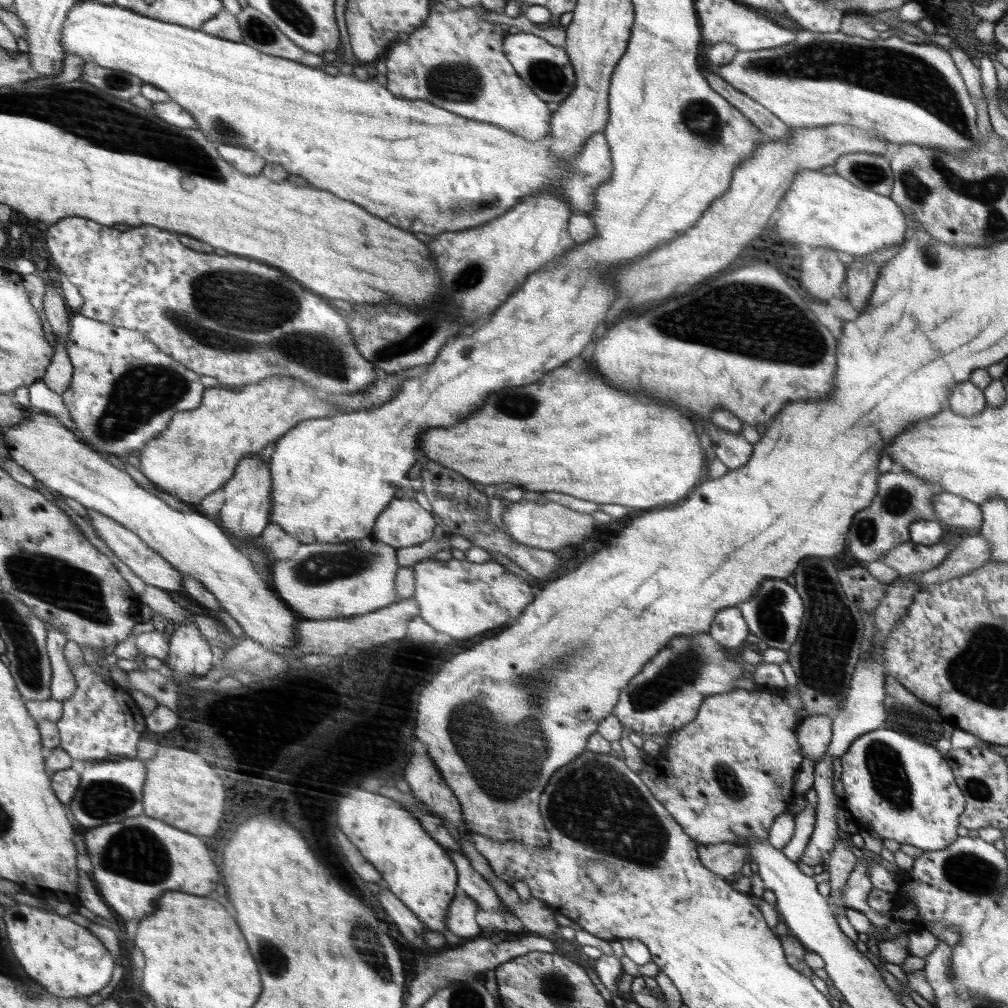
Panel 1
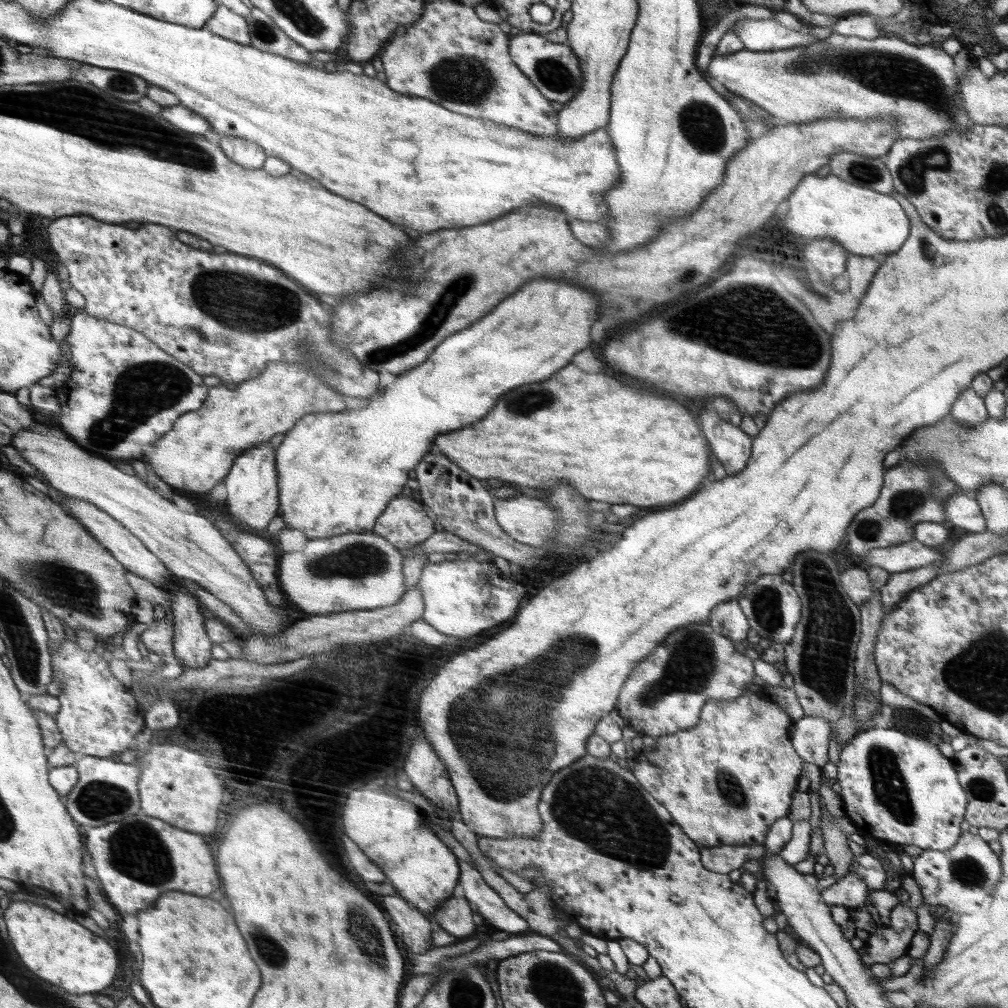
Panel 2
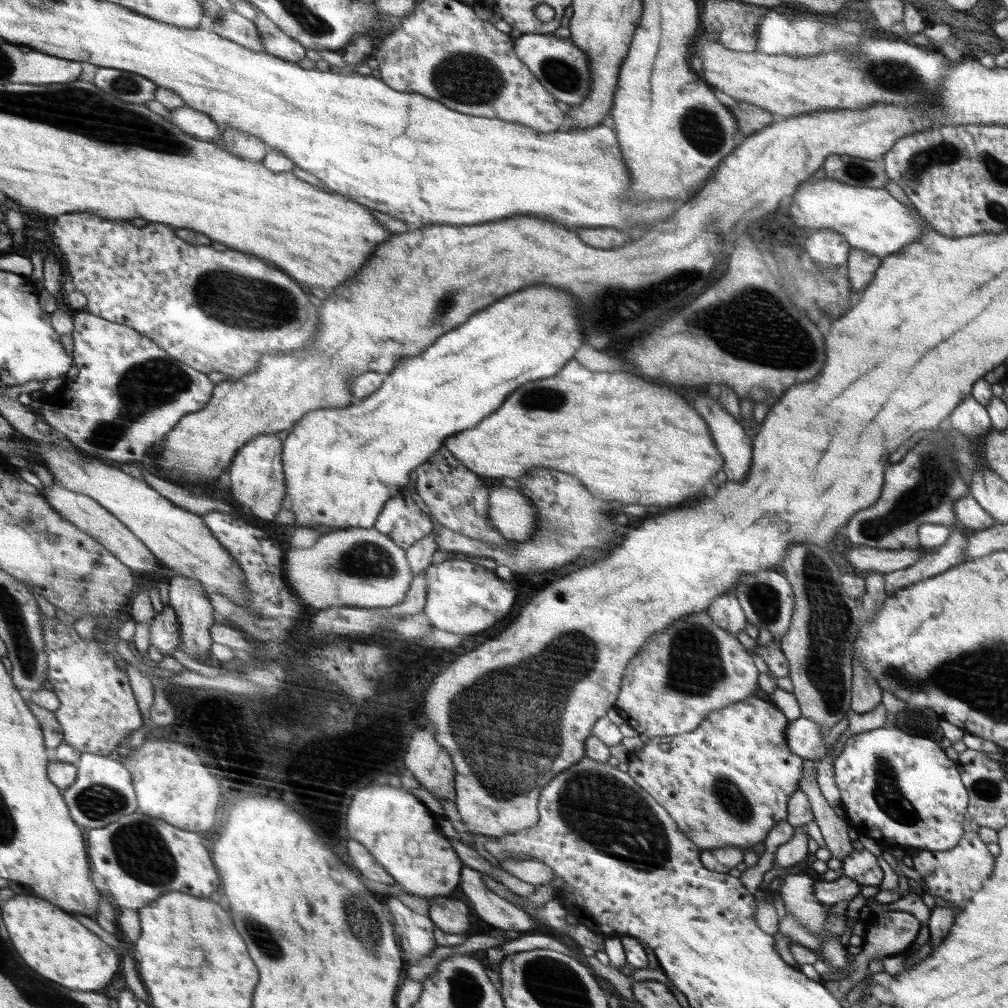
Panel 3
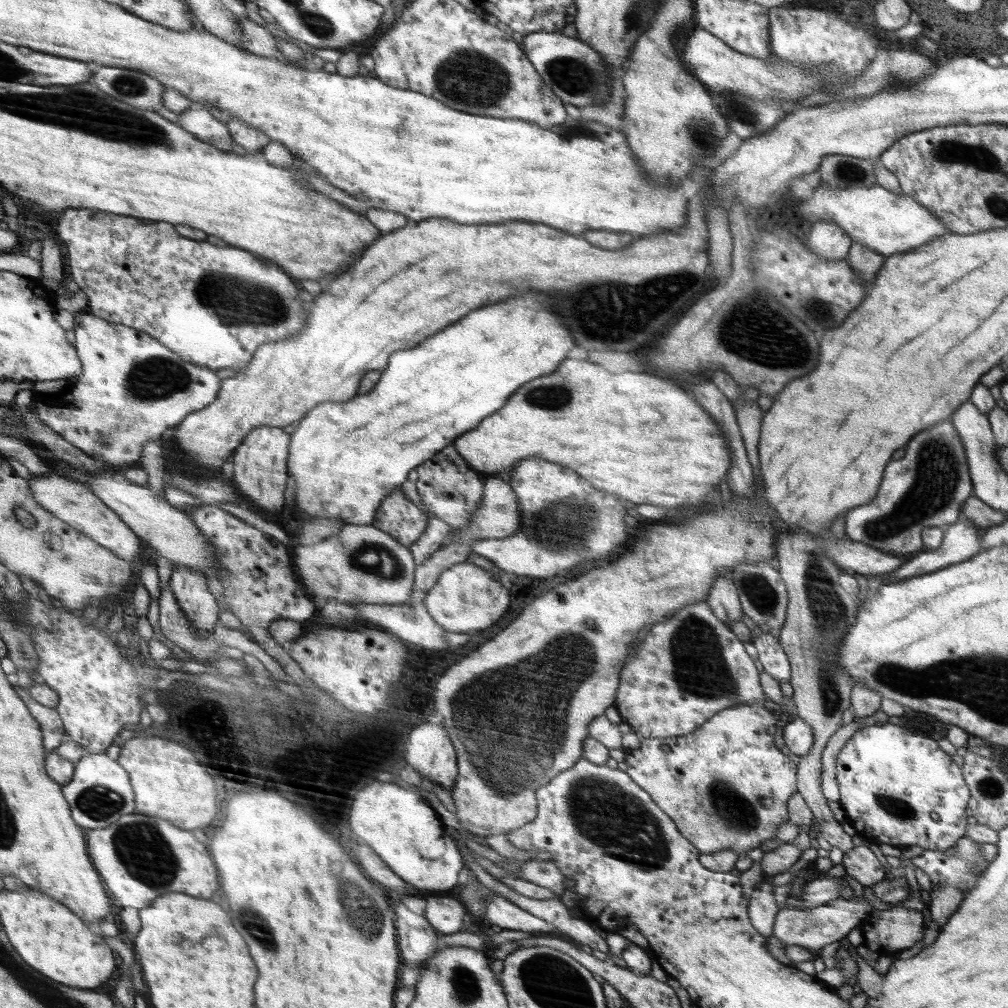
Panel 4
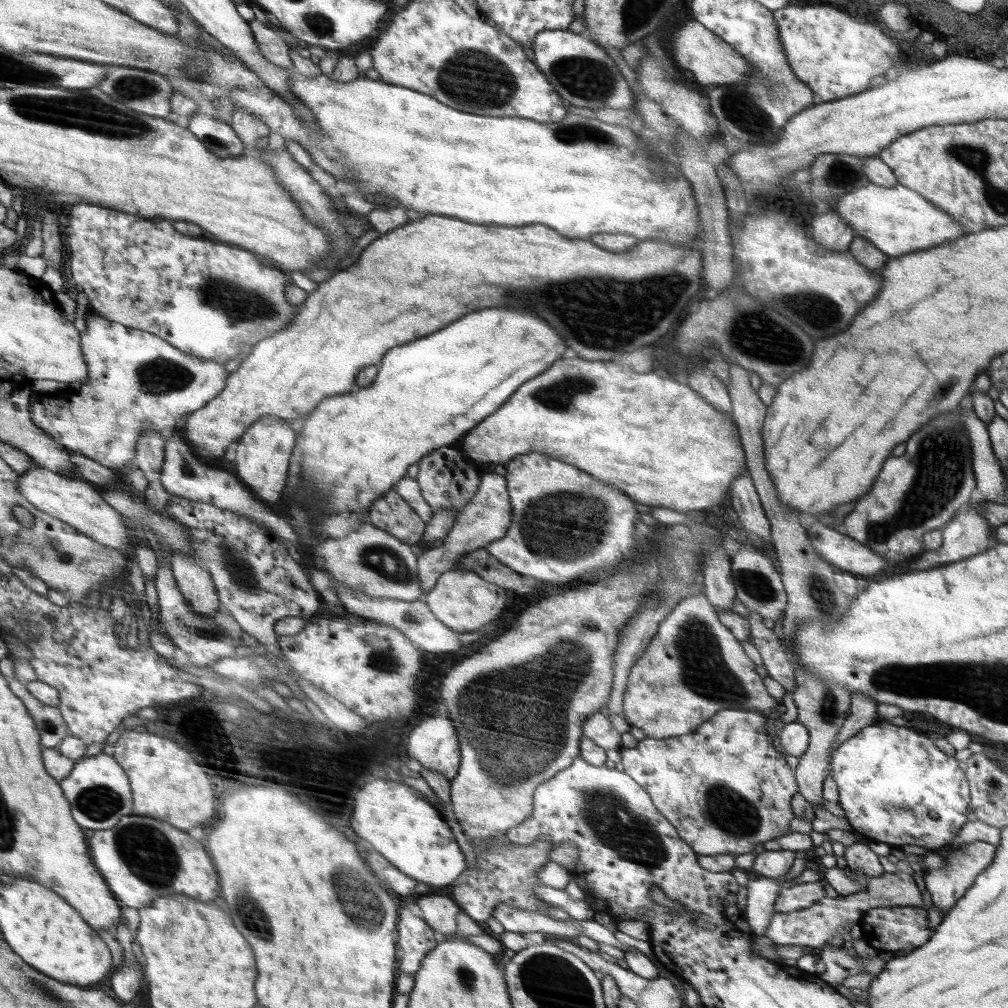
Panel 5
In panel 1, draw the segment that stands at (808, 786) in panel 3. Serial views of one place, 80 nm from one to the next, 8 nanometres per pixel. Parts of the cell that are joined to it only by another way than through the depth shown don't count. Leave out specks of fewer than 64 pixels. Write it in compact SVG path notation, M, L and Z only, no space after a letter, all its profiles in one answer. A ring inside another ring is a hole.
M837 838L828 862L830 873L830 902L835 914L845 912L847 904L843 895L850 873L857 865L859 858L855 857L844 840Z

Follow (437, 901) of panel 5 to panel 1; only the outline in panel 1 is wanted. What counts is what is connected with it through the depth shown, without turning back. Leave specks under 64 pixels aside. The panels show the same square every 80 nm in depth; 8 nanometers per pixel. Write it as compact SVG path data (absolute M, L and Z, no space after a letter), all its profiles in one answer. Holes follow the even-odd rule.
M468 895L457 896L447 911L447 928L458 936L474 936L481 932L476 922L477 902Z

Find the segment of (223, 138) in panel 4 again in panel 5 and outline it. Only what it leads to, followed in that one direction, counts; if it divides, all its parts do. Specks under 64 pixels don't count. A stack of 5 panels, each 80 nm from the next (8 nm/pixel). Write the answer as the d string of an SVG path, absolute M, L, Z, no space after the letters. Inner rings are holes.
M196 113L190 118L187 127L197 134L218 158L238 158L244 155L243 142L237 137L234 129L214 115Z

